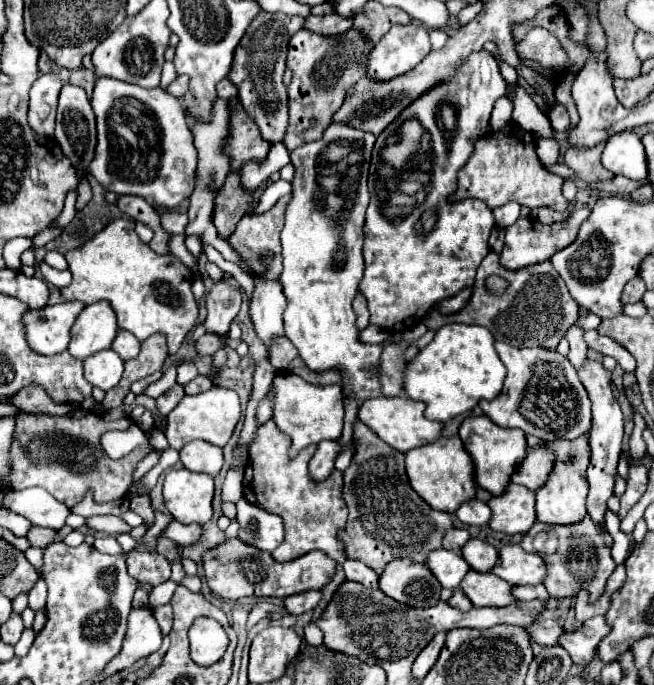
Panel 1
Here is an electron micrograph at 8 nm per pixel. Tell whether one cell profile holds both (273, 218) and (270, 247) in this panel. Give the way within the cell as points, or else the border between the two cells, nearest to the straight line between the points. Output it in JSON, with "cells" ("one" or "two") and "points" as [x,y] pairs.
{"cells":"one","points":[[268,232]]}

